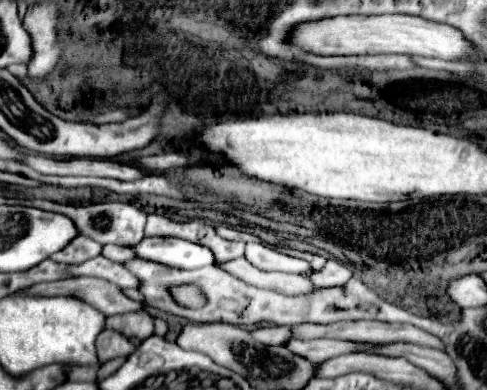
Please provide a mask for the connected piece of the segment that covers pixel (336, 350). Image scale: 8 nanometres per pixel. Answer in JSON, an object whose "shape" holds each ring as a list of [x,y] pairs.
{"shape":[[[316,338],[316,340],[290,340],[286,348],[302,358],[308,358],[310,362],[324,362],[328,358],[340,356],[340,354],[350,354],[350,352],[360,352],[366,346],[346,342],[346,340],[332,340],[332,338]]]}

